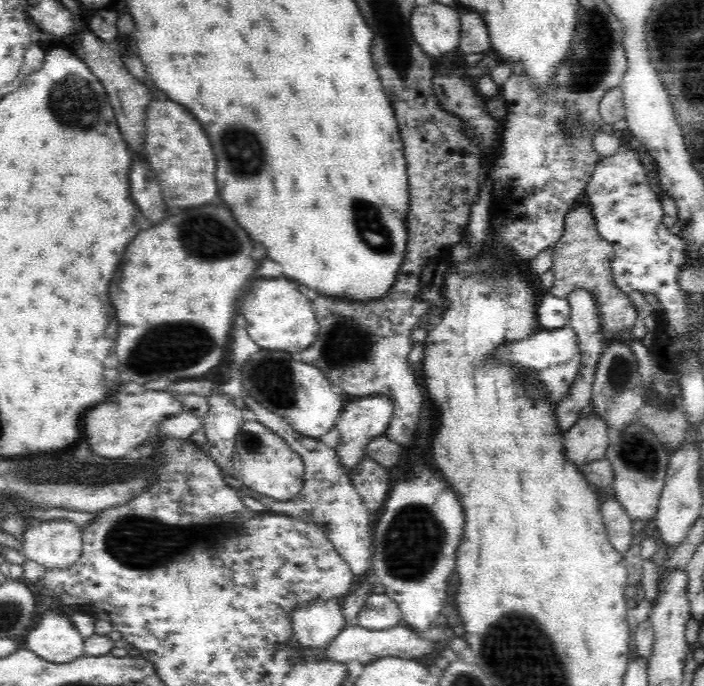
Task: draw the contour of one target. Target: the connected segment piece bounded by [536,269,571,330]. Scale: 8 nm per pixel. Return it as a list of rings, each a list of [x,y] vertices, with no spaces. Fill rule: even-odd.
[[[548,269],[541,277],[540,298],[538,298],[538,320],[540,328],[547,330],[559,330],[569,324],[571,315],[570,303],[565,298],[552,296],[548,290],[553,285],[554,273]]]

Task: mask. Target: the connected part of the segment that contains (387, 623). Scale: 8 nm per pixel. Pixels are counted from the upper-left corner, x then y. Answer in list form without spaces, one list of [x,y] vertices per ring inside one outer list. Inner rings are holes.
[[[372,593],[356,616],[355,624],[370,630],[386,630],[403,624],[402,611],[386,593]]]

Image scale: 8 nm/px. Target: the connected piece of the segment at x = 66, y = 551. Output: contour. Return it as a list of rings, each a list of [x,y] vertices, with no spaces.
[[[68,519],[34,521],[24,527],[21,552],[49,567],[69,567],[82,552],[82,531]]]

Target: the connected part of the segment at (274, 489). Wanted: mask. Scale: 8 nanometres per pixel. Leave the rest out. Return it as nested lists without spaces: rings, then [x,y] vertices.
[[[254,419],[245,421],[237,434],[233,463],[232,476],[241,479],[243,486],[280,502],[290,500],[303,487],[305,466],[302,457],[281,436]]]

